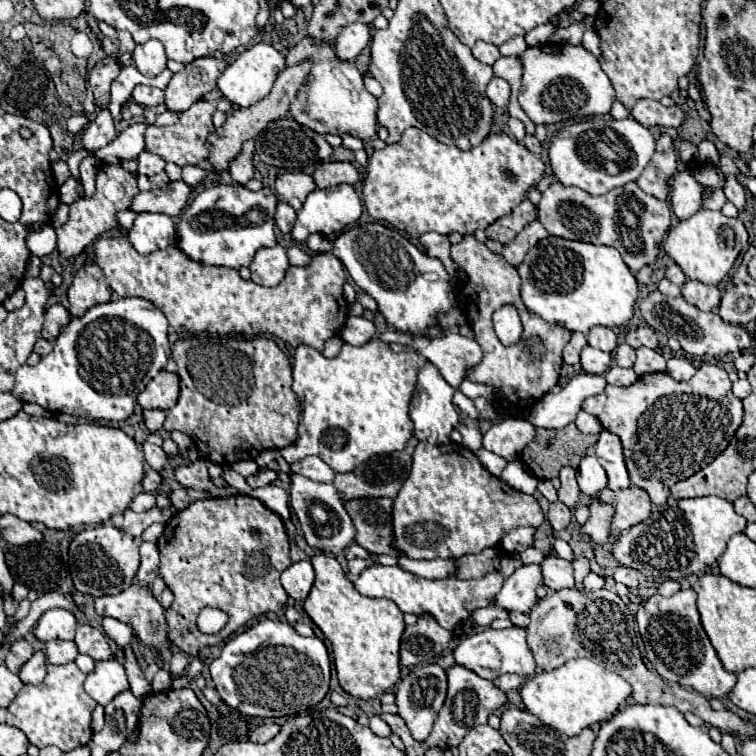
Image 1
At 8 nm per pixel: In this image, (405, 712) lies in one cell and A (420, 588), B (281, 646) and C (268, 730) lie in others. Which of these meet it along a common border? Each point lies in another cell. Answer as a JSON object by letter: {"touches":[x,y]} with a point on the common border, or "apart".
{"A":"apart","B":"apart","C":"apart"}

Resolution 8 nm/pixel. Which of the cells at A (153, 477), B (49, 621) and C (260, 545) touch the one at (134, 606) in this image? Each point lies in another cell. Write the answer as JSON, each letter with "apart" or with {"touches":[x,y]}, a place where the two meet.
{"A":"apart","B":"apart","C":{"touches":[167,627]}}

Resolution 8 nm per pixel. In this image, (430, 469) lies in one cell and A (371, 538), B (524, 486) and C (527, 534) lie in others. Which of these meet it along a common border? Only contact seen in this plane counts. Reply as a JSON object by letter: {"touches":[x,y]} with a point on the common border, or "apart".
{"A":{"touches":[392,529]},"B":{"touches":[514,487]},"C":{"touches":[513,528]}}

